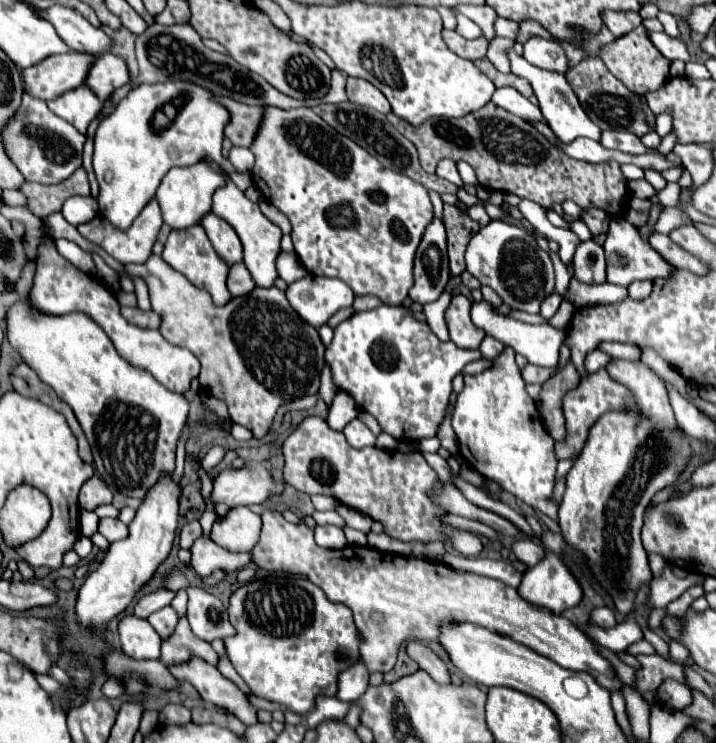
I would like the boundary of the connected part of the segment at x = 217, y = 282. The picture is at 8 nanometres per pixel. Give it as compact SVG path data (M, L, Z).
M200 225L196 227L186 227L186 229L174 229L168 235L168 243L164 245L162 251L162 259L174 267L178 273L182 273L190 283L194 283L200 289L206 289L212 295L212 301L216 305L224 305L226 301L232 299L232 295L228 295L228 287L226 287L226 277L228 277L228 265L220 259L220 255L214 251L210 239L206 237L204 229Z

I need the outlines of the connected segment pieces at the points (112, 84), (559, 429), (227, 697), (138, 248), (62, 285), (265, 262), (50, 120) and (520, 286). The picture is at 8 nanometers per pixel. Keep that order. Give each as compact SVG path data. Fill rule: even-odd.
M104 53L94 61L86 85L90 85L102 101L106 101L106 97L110 97L114 89L126 85L128 81L130 75L126 61L114 53Z
M568 361L564 369L554 373L544 385L538 395L538 413L542 417L542 423L546 423L546 429L556 441L564 441L566 437L566 425L564 425L564 411L562 411L562 395L574 389L580 383L580 375L576 367Z
M192 659L188 663L172 667L170 673L178 679L190 681L196 687L196 691L202 695L204 701L226 709L228 713L240 717L246 725L258 723L258 715L256 715L258 709L214 665L208 665L200 659Z
M154 197L152 203L148 203L148 207L144 207L144 211L138 215L138 219L132 223L132 227L128 231L120 231L118 227L112 227L112 223L108 223L108 219L104 219L104 215L96 215L92 221L78 225L78 231L88 241L98 243L102 249L110 251L110 255L120 263L144 263L152 253L152 245L156 241L156 235L158 235L162 223L164 221L160 215L160 205L156 203L156 197Z
M46 241L38 251L36 279L34 279L34 287L28 299L30 299L30 307L40 313L50 313L50 315L66 315L74 311L86 313L92 321L96 321L106 331L106 335L114 343L120 357L124 357L130 365L152 373L152 377L156 377L166 389L174 393L188 391L190 381L200 371L198 359L188 349L170 345L168 341L162 339L158 330L138 329L132 323L128 323L120 315L120 305L116 297L110 291L106 291L96 279L88 277L86 273L76 269L72 263L68 263L62 255L58 255L54 241Z
M228 179L228 183L226 183L226 187L222 187L222 189L218 189L218 191L214 193L212 211L214 211L218 217L222 217L224 221L228 221L228 223L234 227L234 231L238 233L238 237L240 237L240 241L242 241L242 247L244 247L244 257L242 257L242 261L244 261L246 269L250 271L252 281L256 283L256 287L272 287L274 281L278 279L276 257L278 257L278 253L280 253L280 237L282 237L282 231L280 231L274 223L270 223L270 221L262 215L258 203L252 203L250 199L246 199L244 193L242 193L230 179Z
M24 95L20 109L4 129L4 145L16 169L24 175L26 181L36 181L44 185L64 181L82 165L84 141L86 137L80 131L76 131L64 119L52 115L46 103L42 99L32 99L32 95ZM40 141L42 141L42 151L40 151Z
M494 219L482 227L468 245L466 271L482 285L494 289L504 305L526 313L540 313L540 303L554 293L554 267L550 255L538 247L536 237L526 227L516 223Z

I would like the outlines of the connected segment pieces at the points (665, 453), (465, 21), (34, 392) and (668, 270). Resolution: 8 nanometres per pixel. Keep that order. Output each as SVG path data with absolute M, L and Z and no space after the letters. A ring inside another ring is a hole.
M619 359L612 360L606 371L616 383L630 389L638 411L610 411L592 425L580 457L566 475L566 493L560 503L560 529L564 541L570 547L580 549L588 557L590 569L594 571L596 579L612 595L616 609L626 615L634 605L638 587L652 579L648 557L640 541L644 509L658 491L678 481L678 477L684 473L684 467L688 465L688 459L692 457L692 447L674 419L668 391L662 379L658 379L658 375L644 375L646 369L640 369L640 361Z
M456 15L456 19L458 19L456 33L460 33L460 35L466 37L466 39L478 39L478 37L482 37L482 29L480 29L474 21L470 21L470 19L464 17L464 15Z
M22 363L18 369L14 369L14 373L12 373L10 379L12 379L14 389L16 389L22 397L38 399L40 403L50 405L52 409L60 411L60 413L66 417L66 421L68 421L68 425L70 425L70 429L72 429L72 433L74 433L74 437L78 439L78 451L80 451L80 457L82 457L86 463L92 463L90 445L88 445L88 441L86 441L86 437L84 437L84 431L82 431L80 423L76 421L72 409L70 409L66 403L62 403L62 401L54 395L54 391L52 391L46 383L42 383L42 381L38 379L38 375L36 375L26 363Z
M612 219L606 237L606 263L608 263L608 281L628 287L636 279L666 279L670 277L676 267L670 265L650 243L644 243L638 235L638 229L632 227L628 221Z

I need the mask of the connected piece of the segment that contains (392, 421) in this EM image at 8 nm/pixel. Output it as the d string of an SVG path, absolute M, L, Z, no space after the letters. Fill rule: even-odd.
M380 305L370 311L354 313L334 329L334 339L326 347L324 361L332 371L332 381L338 391L348 393L362 411L368 411L382 427L384 433L402 441L418 441L424 437L436 437L440 423L444 421L448 399L452 395L452 379L470 361L482 359L480 351L458 349L452 341L438 341L426 323L412 317L406 307Z

